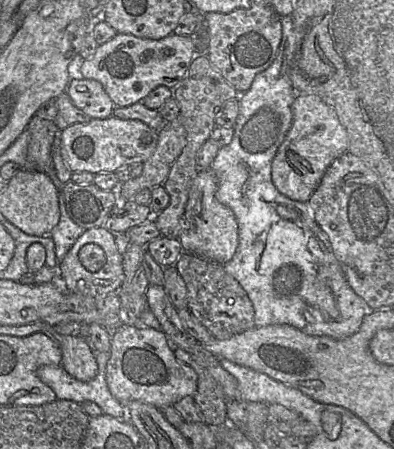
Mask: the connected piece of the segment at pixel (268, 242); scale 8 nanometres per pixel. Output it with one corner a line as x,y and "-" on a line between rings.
281,17
281,27
281,42
274,61
254,77
248,91
239,95
240,111
233,128
232,141
218,150
211,165
218,181
216,198
233,211
238,223
237,251
223,266
240,283
251,300
255,327
287,324
308,335
343,339
359,330
369,312
367,305
348,284
330,241
315,221
308,202
287,198
277,190
271,178
272,161
292,125
292,104
297,95
289,75
296,53
292,17

